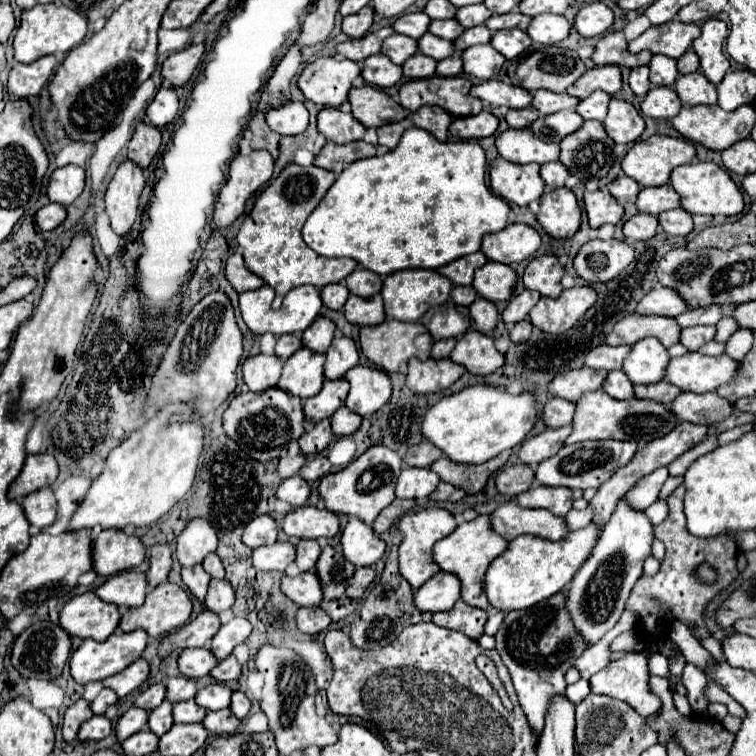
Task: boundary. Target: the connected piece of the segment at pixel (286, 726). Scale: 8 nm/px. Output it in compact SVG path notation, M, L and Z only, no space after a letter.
M262 645L254 657L256 671L264 675L264 693L260 707L268 717L268 727L276 737L276 747L280 755L290 755L296 749L306 749L310 745L326 747L336 743L338 735L332 725L316 713L314 697L316 697L316 681L310 671L302 663L302 659L288 647L278 645Z

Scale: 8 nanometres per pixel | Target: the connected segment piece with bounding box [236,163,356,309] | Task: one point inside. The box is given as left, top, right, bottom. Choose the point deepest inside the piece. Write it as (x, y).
(272, 247)

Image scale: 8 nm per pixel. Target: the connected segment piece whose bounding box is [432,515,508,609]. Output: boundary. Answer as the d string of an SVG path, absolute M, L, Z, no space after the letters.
M480 515L474 521L464 521L448 537L440 539L432 549L432 561L440 567L440 571L454 573L460 579L460 597L464 603L486 609L488 599L482 597L484 591L480 579L484 579L484 571L488 569L492 559L496 559L496 555L500 555L506 547L508 543L500 539L500 535L492 531L492 527L488 527L488 515Z

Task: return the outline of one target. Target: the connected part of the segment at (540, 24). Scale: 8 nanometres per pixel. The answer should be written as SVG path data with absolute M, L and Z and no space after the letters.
M544 13L544 15L532 17L532 23L528 25L526 33L530 35L532 41L536 41L540 45L552 45L552 43L566 39L570 29L572 29L572 25L566 21L564 15Z

